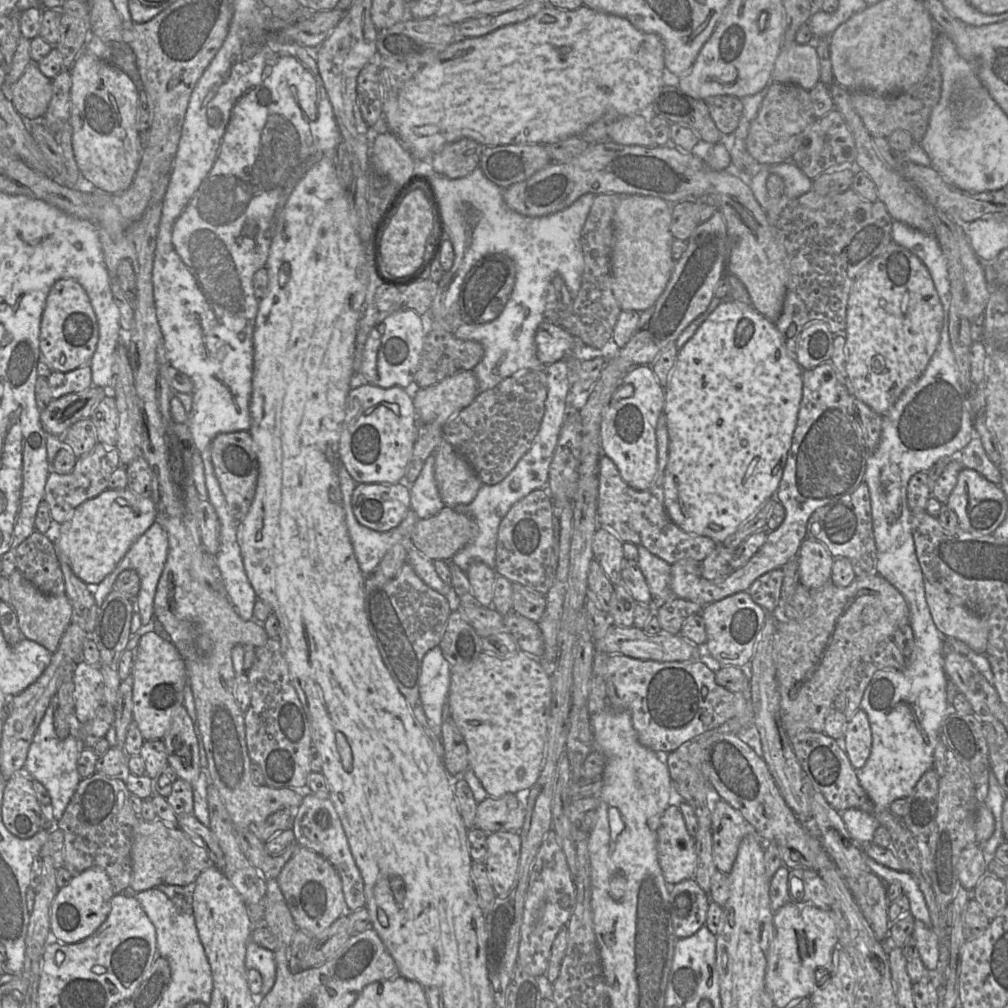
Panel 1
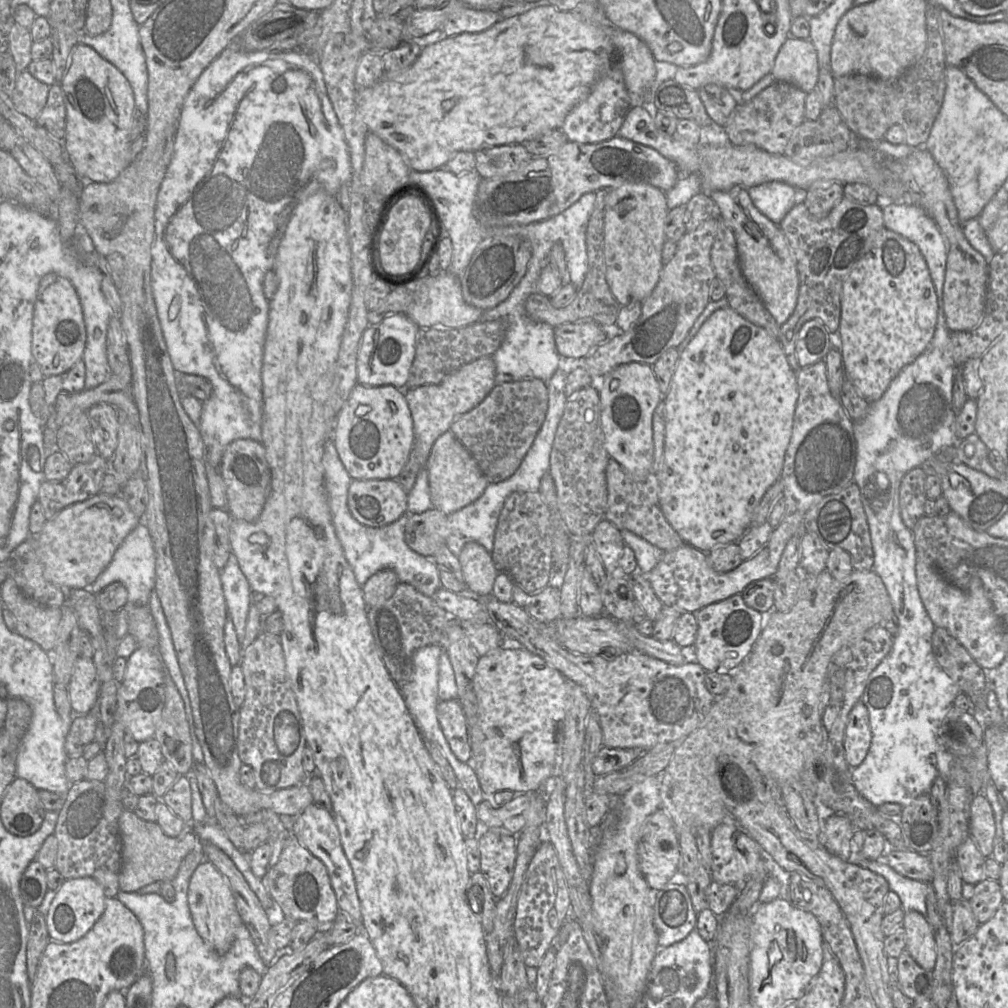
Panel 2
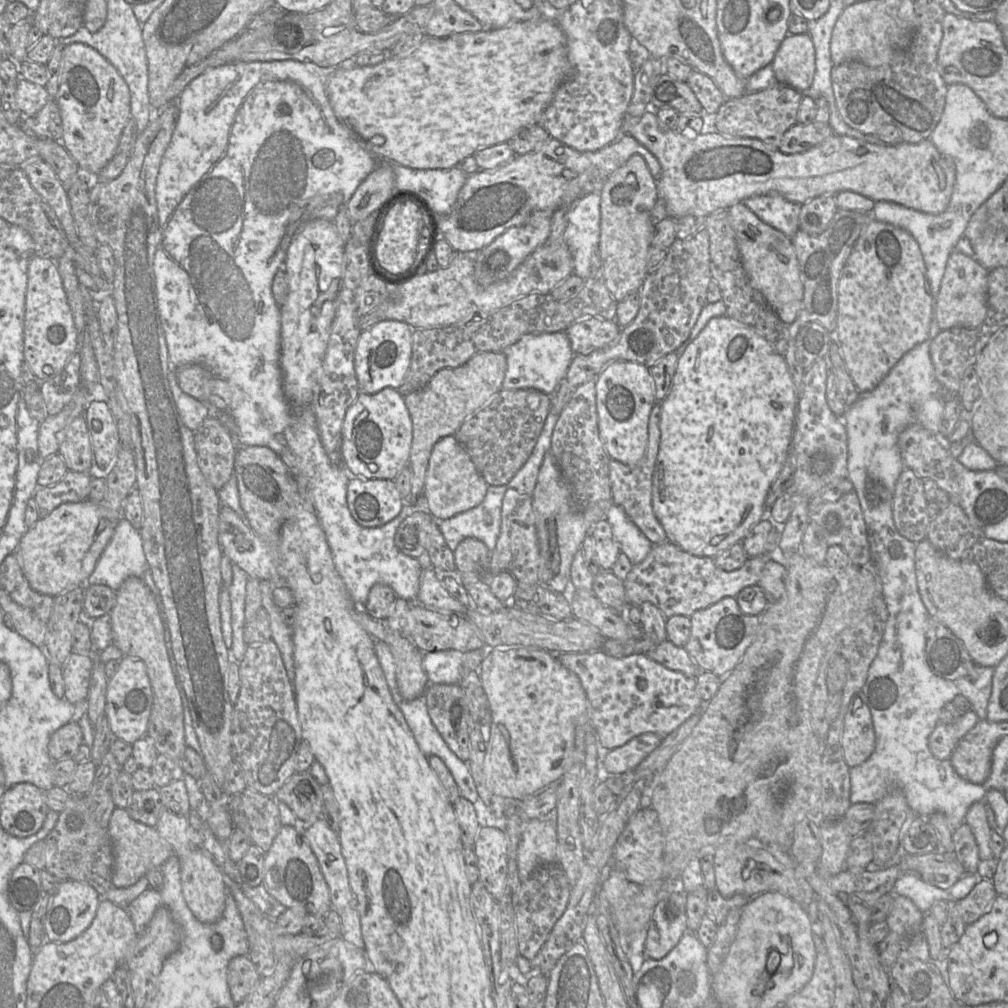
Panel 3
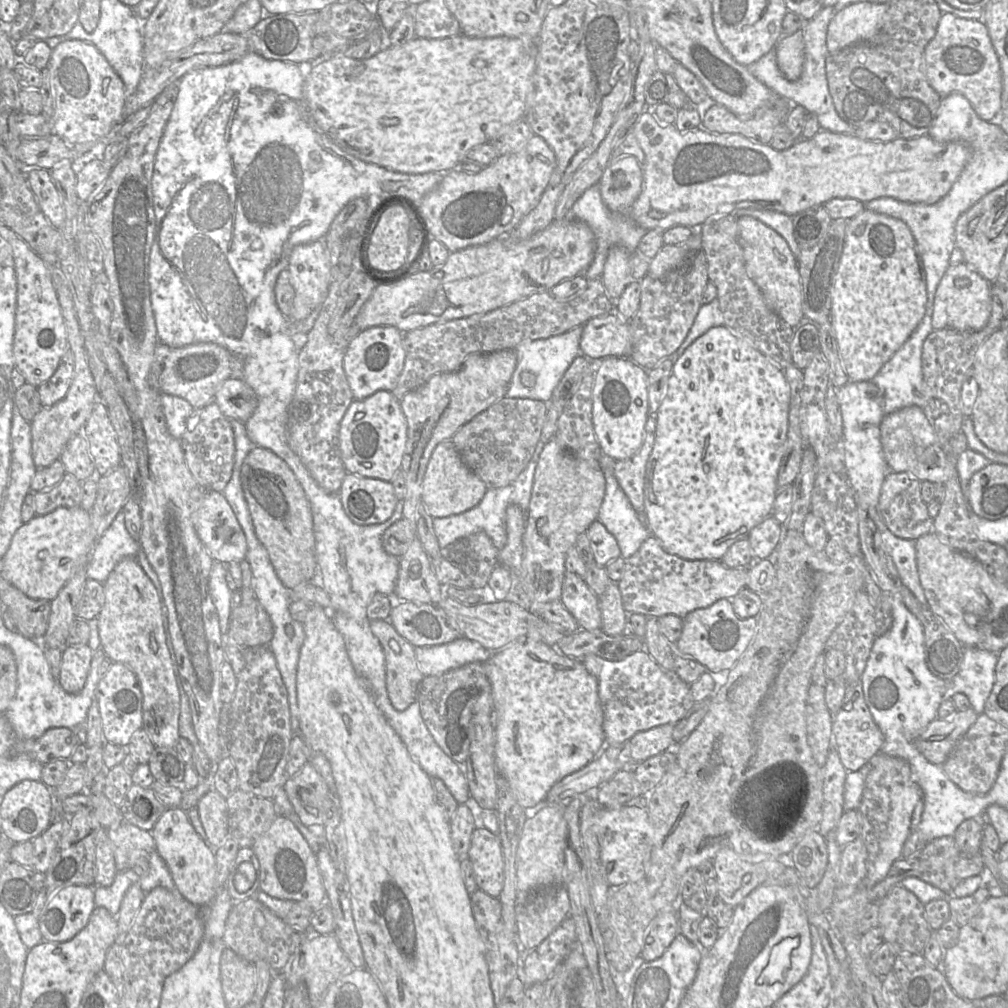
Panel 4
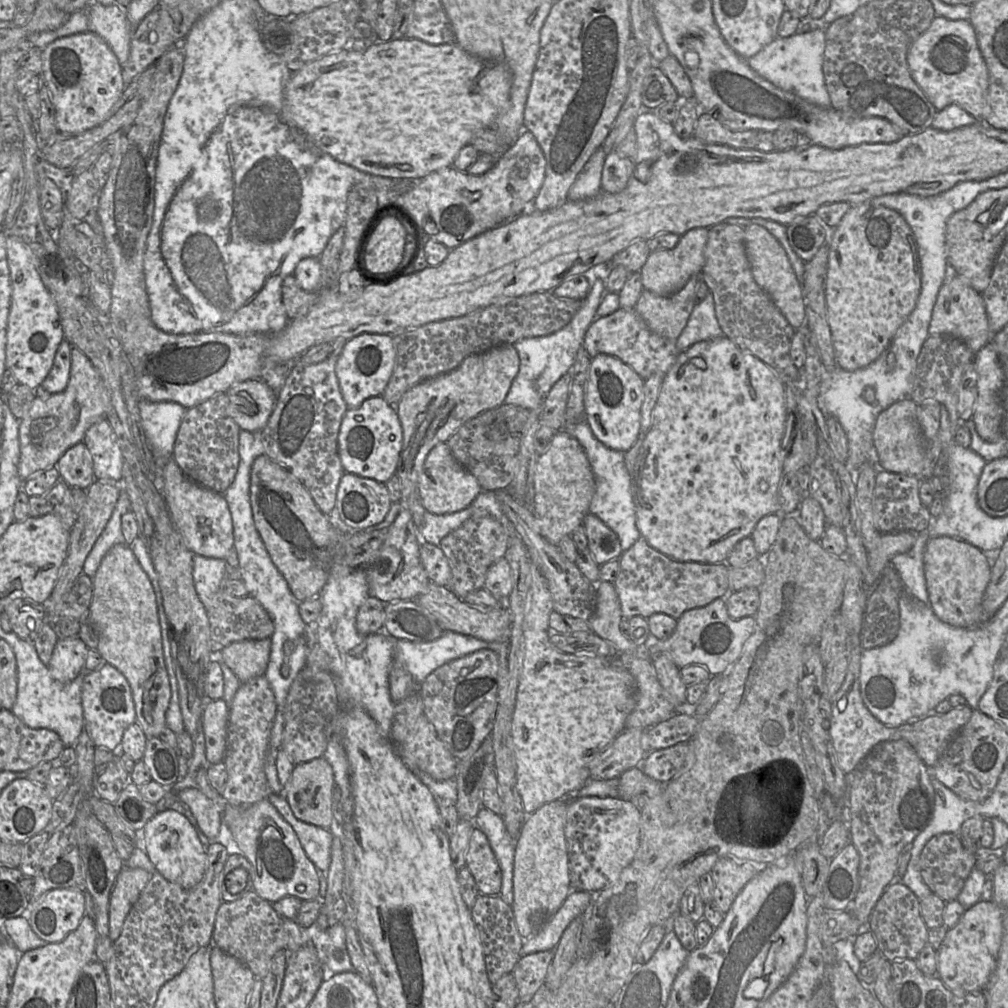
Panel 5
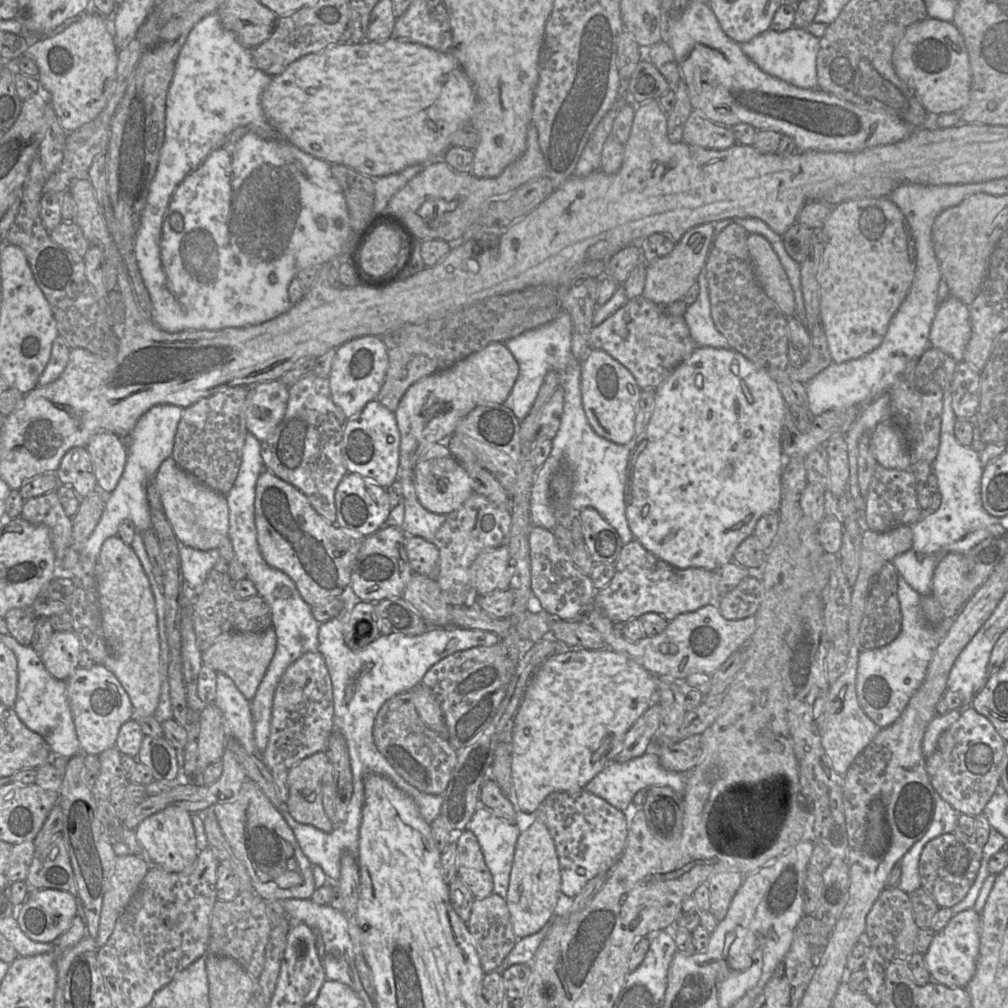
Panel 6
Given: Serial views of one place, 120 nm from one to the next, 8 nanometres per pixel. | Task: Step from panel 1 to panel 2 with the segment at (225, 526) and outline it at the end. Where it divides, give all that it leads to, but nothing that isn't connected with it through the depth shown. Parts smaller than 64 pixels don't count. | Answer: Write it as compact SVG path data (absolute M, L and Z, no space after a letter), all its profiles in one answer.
M232 552L225 567L220 570L220 579L228 614L232 619L238 642L241 645L246 634L246 623L253 591Z

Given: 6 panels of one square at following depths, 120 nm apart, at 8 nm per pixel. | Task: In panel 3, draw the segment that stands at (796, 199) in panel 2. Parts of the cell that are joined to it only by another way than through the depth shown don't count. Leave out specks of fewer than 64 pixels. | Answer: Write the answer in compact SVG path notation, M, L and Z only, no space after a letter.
M779 194L754 196L743 203L760 220L781 231L789 239L799 230L800 204L789 202Z

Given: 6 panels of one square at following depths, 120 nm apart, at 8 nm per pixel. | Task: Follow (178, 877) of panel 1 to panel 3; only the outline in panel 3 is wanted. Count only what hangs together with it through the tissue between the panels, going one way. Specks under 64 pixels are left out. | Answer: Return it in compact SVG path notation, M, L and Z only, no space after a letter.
M115 808L107 829L114 852L112 882L117 888L135 884L150 870L160 869L165 861L174 855L172 846L159 835L155 827L147 826L132 819L123 808Z

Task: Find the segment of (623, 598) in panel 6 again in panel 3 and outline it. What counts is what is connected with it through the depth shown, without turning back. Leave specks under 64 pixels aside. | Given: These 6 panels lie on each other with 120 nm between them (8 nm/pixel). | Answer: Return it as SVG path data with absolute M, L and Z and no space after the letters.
M670 541L654 544L646 558L633 565L624 580L624 587L629 604L640 606L644 602L651 602L669 618L674 615L690 617L695 611L707 608L724 597L737 597L746 587L757 585L769 555L749 557L744 565L734 571L724 571L719 568L712 557L699 557L692 555Z

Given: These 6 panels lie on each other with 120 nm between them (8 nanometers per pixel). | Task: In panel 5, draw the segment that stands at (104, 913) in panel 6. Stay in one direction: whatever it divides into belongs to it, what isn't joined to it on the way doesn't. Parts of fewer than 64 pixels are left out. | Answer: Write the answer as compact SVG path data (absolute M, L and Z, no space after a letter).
M123 867L117 875L115 884L110 893L109 900L109 936L112 941L119 938L122 932L124 921L131 908L139 899L142 891L151 879L152 874L142 868Z

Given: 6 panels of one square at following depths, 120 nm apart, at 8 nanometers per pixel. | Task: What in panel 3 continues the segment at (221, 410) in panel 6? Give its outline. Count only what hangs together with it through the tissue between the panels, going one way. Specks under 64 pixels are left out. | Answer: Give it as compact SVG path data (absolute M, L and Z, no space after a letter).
M210 416L193 433L200 470L219 491L234 472L235 456L240 445L220 421Z

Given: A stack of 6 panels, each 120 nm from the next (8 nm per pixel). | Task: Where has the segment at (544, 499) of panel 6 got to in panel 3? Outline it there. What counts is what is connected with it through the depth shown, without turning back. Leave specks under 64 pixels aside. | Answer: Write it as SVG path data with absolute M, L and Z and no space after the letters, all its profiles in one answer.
M611 504L606 520L612 527L612 532L621 552L623 552L633 565L642 562L653 547L653 543L626 515L618 505Z

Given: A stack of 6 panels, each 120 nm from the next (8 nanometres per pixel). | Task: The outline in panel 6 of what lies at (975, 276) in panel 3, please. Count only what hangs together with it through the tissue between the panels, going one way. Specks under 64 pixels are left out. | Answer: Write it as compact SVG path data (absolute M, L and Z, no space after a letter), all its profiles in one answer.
M949 296L937 308L929 333L930 345L959 363L963 361L964 349L970 337L969 306Z

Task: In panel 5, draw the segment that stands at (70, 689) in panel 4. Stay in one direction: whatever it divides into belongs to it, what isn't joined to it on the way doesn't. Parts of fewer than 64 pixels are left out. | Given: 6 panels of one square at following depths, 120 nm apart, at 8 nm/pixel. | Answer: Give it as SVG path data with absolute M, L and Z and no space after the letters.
M79 637L59 639L47 664L52 678L62 684L73 681L84 670L88 651Z

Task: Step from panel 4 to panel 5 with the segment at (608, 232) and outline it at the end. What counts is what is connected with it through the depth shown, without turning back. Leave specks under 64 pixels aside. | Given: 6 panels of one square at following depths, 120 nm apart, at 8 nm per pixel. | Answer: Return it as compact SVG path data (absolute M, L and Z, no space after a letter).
M599 147L579 173L568 194L568 201L582 201L596 197L602 191L601 176L607 152Z

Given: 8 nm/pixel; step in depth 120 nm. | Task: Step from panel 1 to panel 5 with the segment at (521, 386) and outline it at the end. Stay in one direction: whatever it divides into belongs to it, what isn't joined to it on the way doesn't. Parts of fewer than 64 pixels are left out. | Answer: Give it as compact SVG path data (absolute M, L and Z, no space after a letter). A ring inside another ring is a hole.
M503 403L501 406L485 411L463 424L447 441L455 459L478 480L483 490L506 489L513 482L518 467L520 440L530 410L523 407ZM495 421L505 421L509 430L508 437L503 441L493 441L487 436L487 427Z

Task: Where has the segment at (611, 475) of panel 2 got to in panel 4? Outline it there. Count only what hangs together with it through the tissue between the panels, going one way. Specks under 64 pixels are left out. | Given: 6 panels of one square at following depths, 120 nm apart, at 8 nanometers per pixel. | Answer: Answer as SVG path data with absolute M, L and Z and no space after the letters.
M649 415L645 437L639 450L631 458L614 463L614 475L636 513L646 524L644 488L647 462L652 454L657 428L657 415Z

